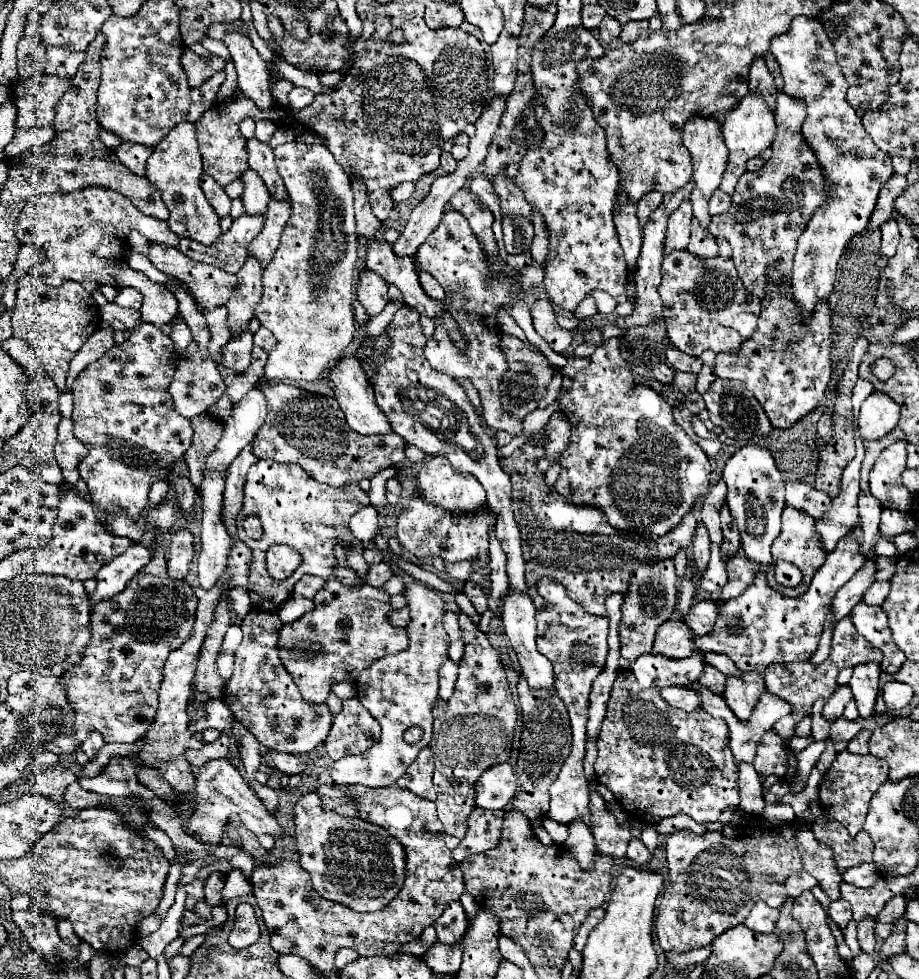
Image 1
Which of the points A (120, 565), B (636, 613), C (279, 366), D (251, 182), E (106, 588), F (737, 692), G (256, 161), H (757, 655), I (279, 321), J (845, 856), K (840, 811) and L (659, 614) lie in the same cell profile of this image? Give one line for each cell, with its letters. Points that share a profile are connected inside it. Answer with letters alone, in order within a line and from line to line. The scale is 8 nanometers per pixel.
A E
B L
C I
D
F
G
H
J
K

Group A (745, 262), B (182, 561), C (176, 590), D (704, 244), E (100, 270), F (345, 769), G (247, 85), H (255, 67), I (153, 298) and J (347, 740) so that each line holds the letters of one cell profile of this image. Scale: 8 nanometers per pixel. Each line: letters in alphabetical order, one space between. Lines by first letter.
A
B
C
D
E I
F
G H
J

